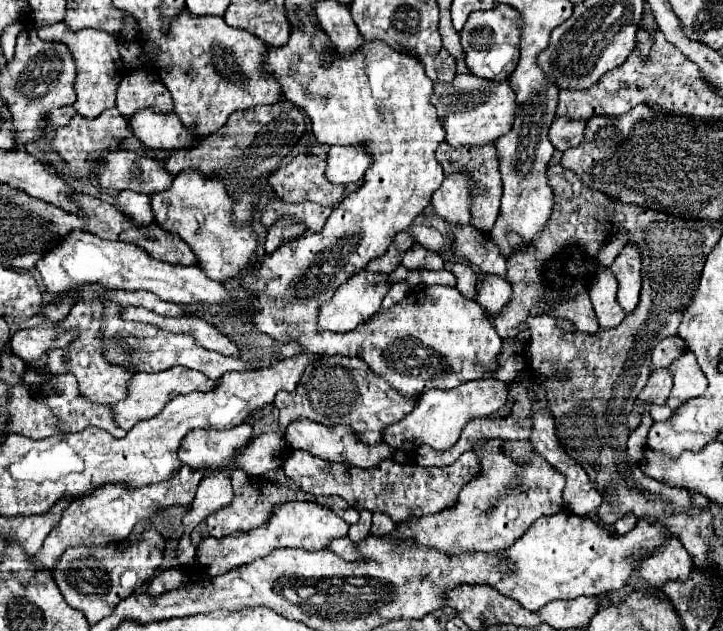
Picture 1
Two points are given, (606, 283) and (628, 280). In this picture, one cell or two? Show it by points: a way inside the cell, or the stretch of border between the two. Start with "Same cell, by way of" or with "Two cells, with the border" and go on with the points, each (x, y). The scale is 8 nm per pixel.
Two cells, with the border (610, 267), (618, 281), (617, 301), (626, 315)

